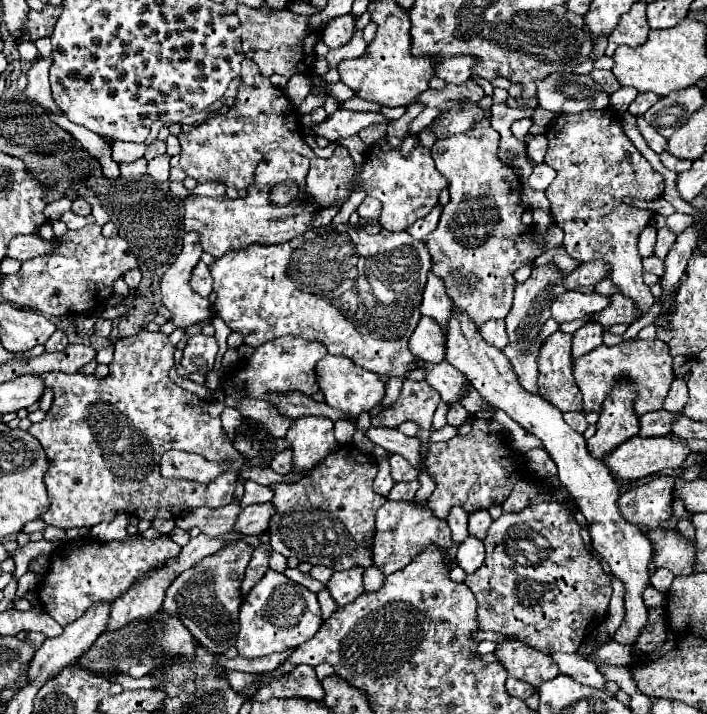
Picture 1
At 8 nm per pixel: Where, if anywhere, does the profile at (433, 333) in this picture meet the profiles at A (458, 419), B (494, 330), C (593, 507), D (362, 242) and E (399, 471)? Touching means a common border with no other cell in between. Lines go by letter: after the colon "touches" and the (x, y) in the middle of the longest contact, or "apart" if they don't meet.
A: apart
B: apart
C: touches (445, 346)
D: touches (410, 338)
E: apart

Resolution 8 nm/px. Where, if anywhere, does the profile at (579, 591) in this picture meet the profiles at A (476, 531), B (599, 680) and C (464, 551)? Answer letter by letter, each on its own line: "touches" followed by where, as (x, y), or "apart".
A: touches (488, 530)
B: touches (564, 652)
C: touches (484, 558)

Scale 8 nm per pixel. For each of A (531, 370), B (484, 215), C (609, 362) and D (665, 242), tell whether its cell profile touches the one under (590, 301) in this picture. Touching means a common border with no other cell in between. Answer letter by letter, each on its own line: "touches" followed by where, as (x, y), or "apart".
A: touches (554, 300)
B: apart
C: apart
D: apart

